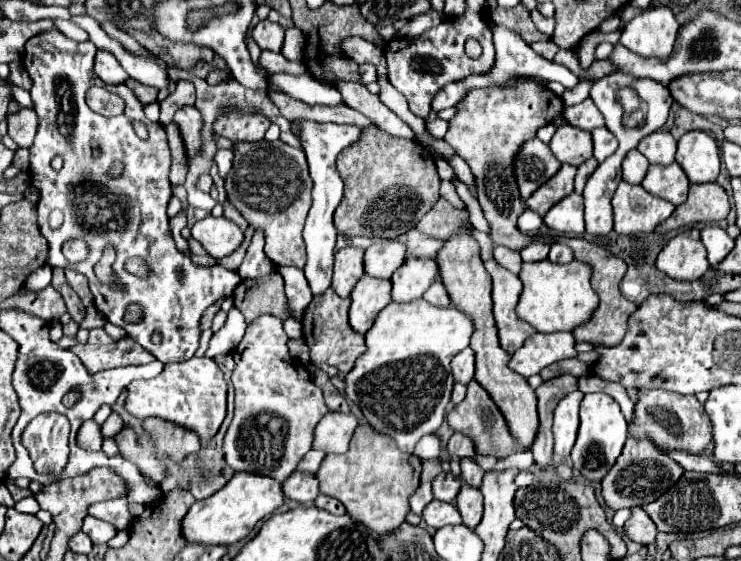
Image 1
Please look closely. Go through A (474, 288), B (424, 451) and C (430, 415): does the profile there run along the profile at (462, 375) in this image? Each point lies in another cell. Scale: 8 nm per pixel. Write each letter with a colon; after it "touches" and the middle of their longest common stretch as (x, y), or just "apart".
A: touches (474, 359)
B: apart
C: touches (451, 361)

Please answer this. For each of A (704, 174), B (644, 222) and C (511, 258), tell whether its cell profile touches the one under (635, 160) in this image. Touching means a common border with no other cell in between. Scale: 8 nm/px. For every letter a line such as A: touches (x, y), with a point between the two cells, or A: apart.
A: apart
B: touches (631, 184)
C: apart

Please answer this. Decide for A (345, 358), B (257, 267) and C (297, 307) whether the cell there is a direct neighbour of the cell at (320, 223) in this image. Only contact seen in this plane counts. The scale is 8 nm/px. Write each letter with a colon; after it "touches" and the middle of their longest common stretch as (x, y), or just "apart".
A: touches (323, 293)
B: apart
C: touches (307, 281)

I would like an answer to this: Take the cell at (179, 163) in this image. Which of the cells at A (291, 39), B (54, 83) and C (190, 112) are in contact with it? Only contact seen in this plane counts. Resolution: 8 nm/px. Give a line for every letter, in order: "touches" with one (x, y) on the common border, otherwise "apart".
A: apart
B: touches (170, 154)
C: touches (182, 138)

